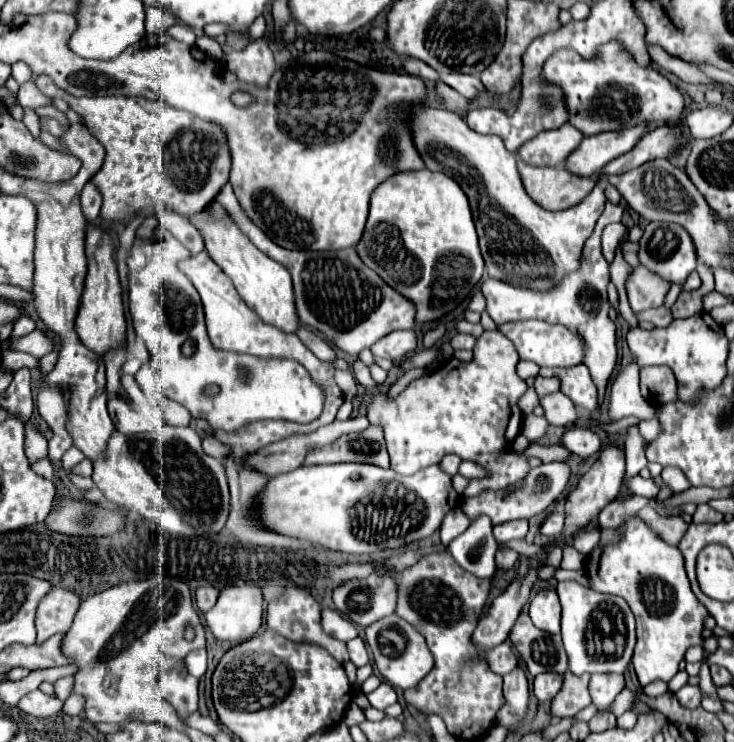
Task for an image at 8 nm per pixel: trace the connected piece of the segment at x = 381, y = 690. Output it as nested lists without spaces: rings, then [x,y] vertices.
[[[382,682],[374,692],[366,694],[366,696],[368,696],[370,704],[372,704],[374,708],[378,708],[378,710],[384,710],[386,706],[390,706],[390,704],[396,702],[396,692],[394,692],[394,688],[392,688],[390,684],[386,684],[386,682]]]

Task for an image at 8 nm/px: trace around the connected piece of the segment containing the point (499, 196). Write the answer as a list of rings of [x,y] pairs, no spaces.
[[[428,106],[426,110],[418,110],[418,114],[414,114],[414,126],[410,128],[414,130],[412,142],[420,158],[424,160],[424,166],[428,170],[442,172],[454,178],[466,192],[470,200],[474,224],[478,230],[482,258],[484,258],[486,272],[490,278],[510,282],[512,286],[526,286],[530,290],[548,290],[550,286],[556,286],[564,278],[564,274],[578,270],[580,258],[582,258],[582,246],[586,238],[592,234],[594,224],[600,218],[606,204],[602,184],[596,184],[594,190],[580,204],[562,212],[548,212],[526,194],[522,180],[518,176],[518,170],[516,170],[516,156],[504,148],[498,136],[478,134],[458,114],[448,112],[448,110],[428,108]]]

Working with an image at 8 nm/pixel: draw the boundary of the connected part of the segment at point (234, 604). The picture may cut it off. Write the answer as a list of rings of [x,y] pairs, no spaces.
[[[233,584],[220,591],[220,598],[212,610],[208,610],[206,626],[212,630],[212,634],[218,640],[230,640],[230,642],[244,642],[252,638],[260,624],[262,624],[262,590],[256,584]]]

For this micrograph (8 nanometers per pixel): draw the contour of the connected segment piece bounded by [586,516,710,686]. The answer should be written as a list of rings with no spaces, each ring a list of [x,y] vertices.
[[[638,516],[628,518],[620,528],[624,532],[622,542],[592,550],[586,558],[586,572],[594,590],[622,596],[636,616],[636,648],[634,648],[632,662],[634,662],[634,670],[638,674],[640,684],[646,686],[656,678],[668,682],[678,672],[678,662],[684,660],[684,654],[690,646],[704,648],[702,630],[704,630],[704,620],[710,614],[690,590],[690,580],[684,570],[684,558],[676,546],[670,546],[664,540],[660,540],[654,532],[650,532],[646,522],[640,520]]]

